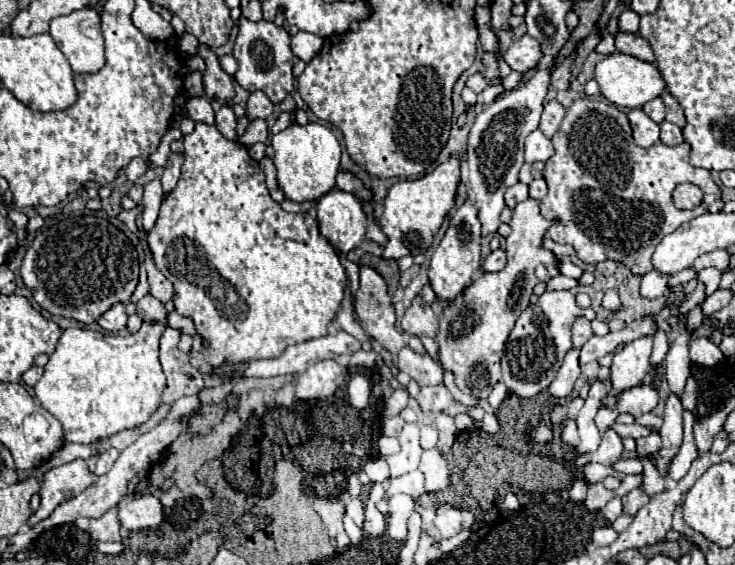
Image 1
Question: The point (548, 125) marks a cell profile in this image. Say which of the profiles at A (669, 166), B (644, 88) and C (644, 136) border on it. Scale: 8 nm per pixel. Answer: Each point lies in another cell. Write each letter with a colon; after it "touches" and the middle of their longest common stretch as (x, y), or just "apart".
A: touches (560, 125)
B: apart
C: apart

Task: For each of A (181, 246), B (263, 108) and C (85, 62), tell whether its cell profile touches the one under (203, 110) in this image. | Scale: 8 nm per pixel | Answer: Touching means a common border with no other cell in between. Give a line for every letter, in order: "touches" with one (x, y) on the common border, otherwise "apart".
A: touches (205, 123)
B: apart
C: apart

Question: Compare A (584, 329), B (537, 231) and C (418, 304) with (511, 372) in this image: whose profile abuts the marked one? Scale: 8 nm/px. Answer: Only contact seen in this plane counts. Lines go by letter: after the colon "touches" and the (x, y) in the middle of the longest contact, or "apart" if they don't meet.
A: touches (580, 316)
B: touches (507, 339)
C: apart

